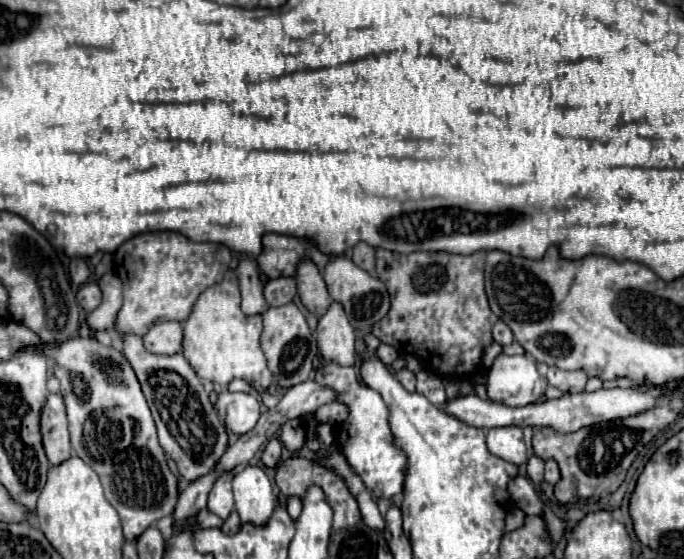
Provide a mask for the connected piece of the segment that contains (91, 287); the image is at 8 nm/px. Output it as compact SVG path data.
M87 282L79 288L77 292L77 304L85 310L85 312L93 312L99 304L101 304L101 290L95 282Z

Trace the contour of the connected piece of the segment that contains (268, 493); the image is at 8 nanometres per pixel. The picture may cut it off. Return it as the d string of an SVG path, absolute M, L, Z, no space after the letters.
M257 466L239 470L233 478L235 510L243 524L265 526L275 512L275 494L267 474Z

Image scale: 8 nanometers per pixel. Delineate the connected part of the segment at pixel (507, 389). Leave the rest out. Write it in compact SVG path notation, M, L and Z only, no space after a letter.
M499 354L487 370L487 396L505 406L527 406L537 402L535 384L539 372L531 358Z

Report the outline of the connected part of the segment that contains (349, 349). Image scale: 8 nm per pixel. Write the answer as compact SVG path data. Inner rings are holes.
M333 302L329 310L319 318L317 344L325 360L351 366L355 364L355 330L339 302Z

